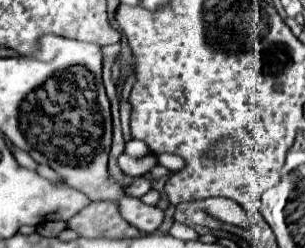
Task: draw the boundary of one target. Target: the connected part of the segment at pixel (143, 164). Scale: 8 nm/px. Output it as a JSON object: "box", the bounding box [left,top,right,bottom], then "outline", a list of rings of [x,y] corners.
{"box":[119,153,157,177],"outline":[[[123,153],[123,155],[119,157],[119,167],[123,169],[123,173],[133,175],[133,177],[147,174],[156,164],[157,158],[153,154],[141,159],[133,159],[133,157],[129,157],[127,153]]]}

